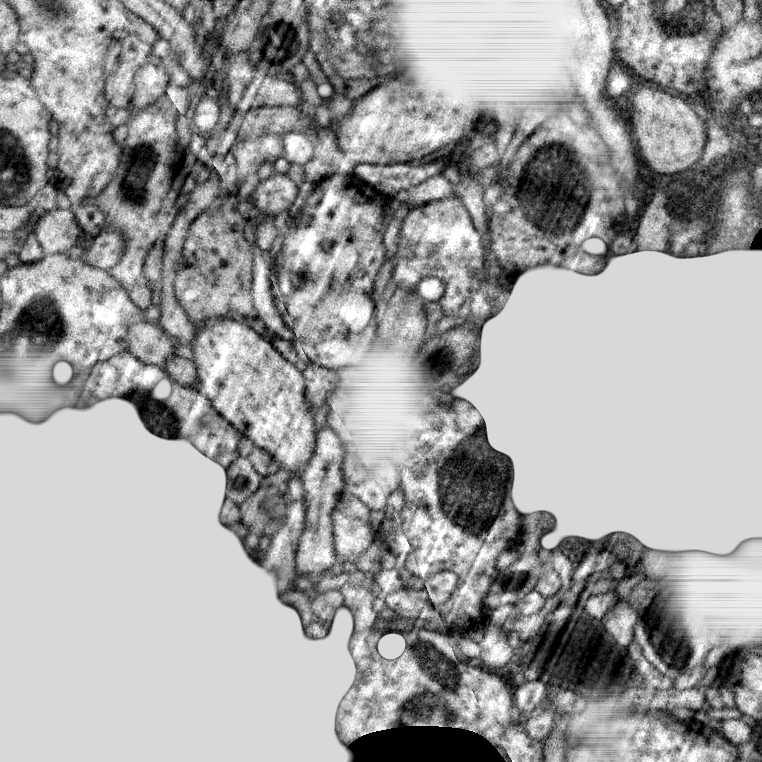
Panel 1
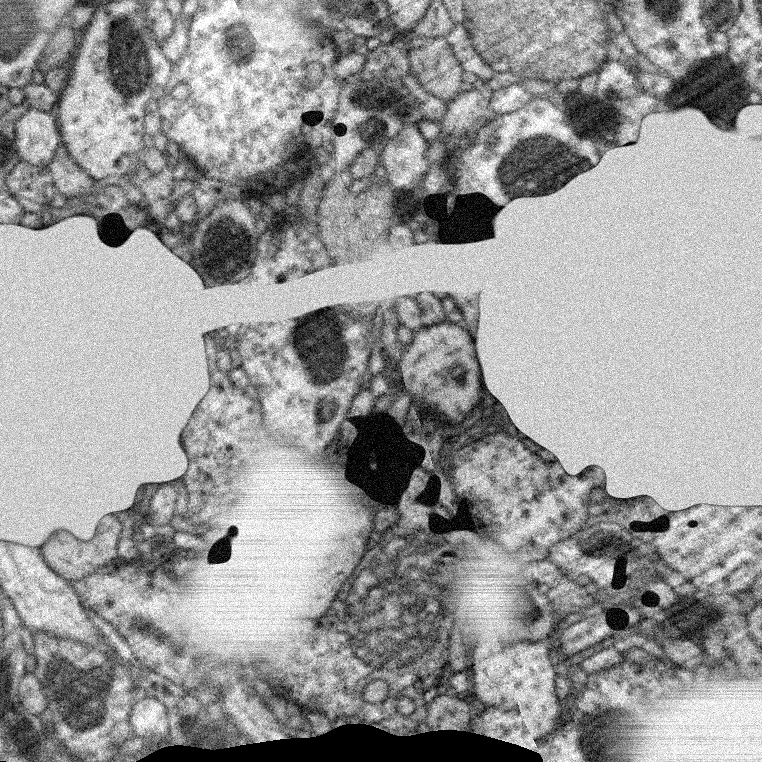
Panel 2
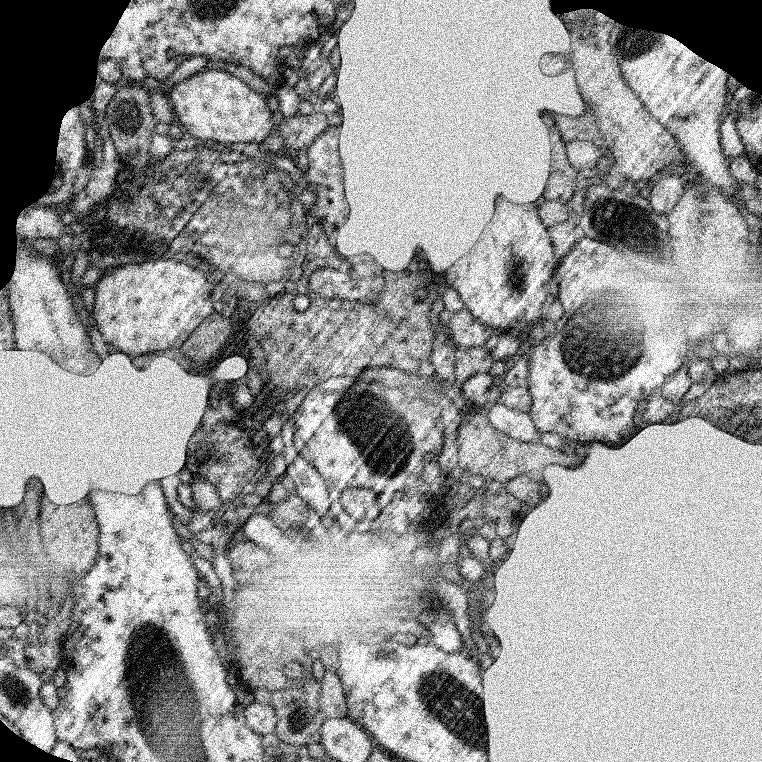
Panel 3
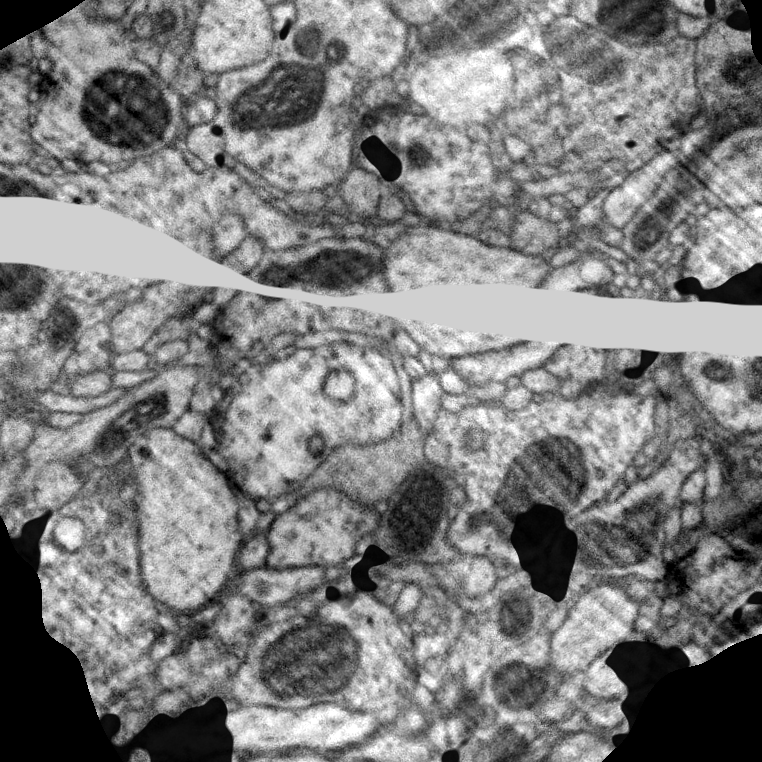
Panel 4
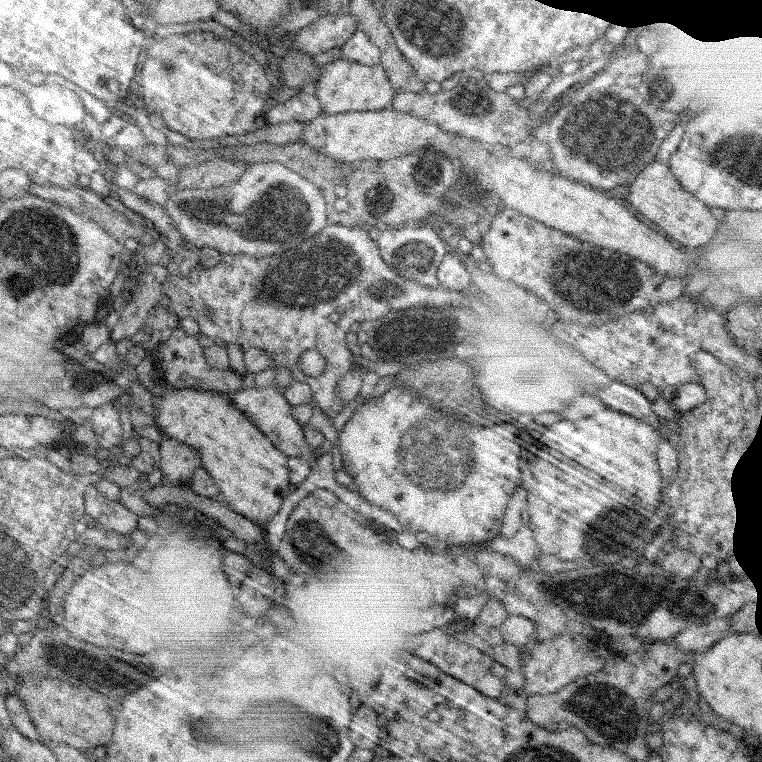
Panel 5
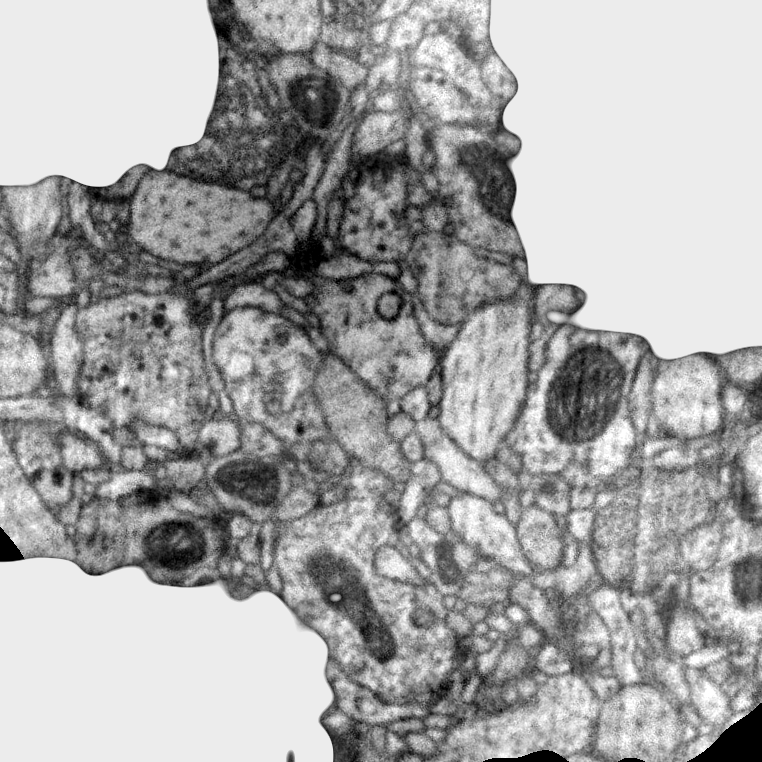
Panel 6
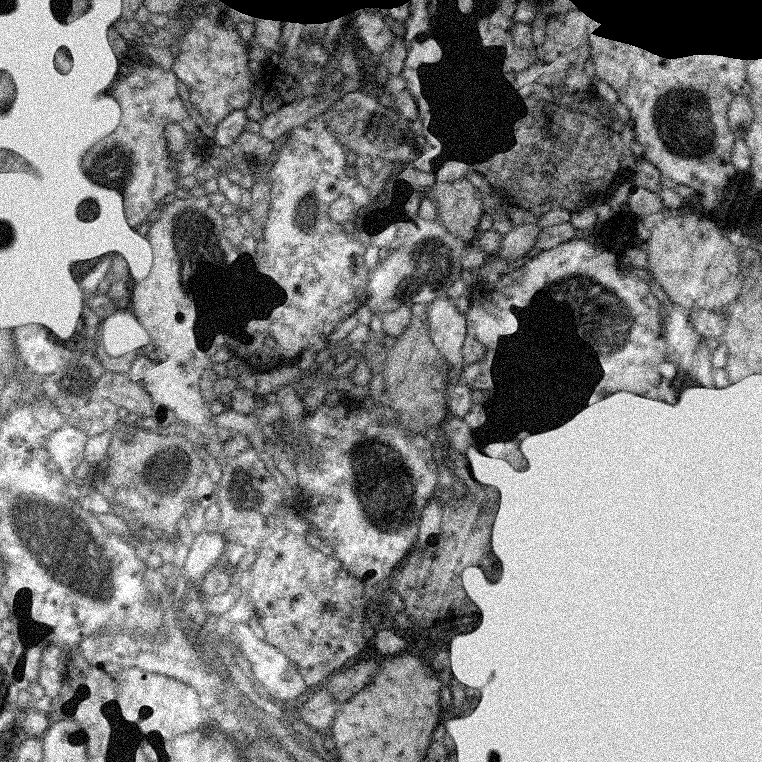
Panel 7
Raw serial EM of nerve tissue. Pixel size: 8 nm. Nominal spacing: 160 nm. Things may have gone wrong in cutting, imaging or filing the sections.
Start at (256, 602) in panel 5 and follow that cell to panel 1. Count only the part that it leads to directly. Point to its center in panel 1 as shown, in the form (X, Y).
(149, 341)

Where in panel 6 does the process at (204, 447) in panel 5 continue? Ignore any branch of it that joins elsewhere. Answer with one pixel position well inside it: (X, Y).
(483, 371)

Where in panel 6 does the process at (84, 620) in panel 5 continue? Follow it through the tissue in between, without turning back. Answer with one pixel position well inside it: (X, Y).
(685, 403)

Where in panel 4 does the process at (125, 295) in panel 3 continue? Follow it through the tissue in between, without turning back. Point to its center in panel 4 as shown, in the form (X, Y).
(189, 540)

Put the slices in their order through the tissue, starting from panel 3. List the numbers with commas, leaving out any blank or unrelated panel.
3, 7, 2, 6, 1, 4, 5

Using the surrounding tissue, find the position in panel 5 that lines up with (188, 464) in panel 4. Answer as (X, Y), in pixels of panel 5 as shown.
(550, 518)

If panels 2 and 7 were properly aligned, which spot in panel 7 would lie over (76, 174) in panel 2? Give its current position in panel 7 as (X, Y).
(133, 402)

